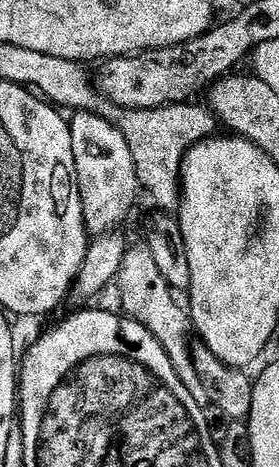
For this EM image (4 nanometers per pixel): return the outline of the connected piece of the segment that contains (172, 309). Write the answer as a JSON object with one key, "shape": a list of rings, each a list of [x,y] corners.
{"shape":[[[145,241],[132,242],[128,246],[122,257],[121,267],[115,275],[114,286],[119,293],[120,312],[127,318],[137,321],[138,324],[144,325],[145,329],[153,333],[157,341],[161,342],[182,384],[193,397],[193,401],[197,402],[201,408],[208,408],[211,401],[197,376],[195,365],[190,357],[191,341],[188,340],[191,331],[190,314],[184,306],[182,308],[175,301],[174,290],[161,275],[161,271],[153,260],[151,249]]]}

